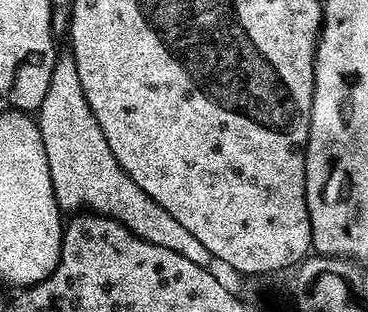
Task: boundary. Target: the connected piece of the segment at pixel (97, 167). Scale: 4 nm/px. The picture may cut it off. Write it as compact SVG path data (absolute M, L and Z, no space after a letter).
M58 53L57 63L51 76L51 84L47 84L47 96L43 96L41 109L36 111L35 121L39 132L43 136L43 148L47 152L47 164L51 168L51 184L55 188L55 200L59 204L62 212L81 212L89 211L95 214L106 214L108 218L114 218L115 221L123 223L128 230L135 232L137 237L146 238L151 244L159 244L163 248L171 248L171 252L179 252L179 256L187 256L187 260L192 260L195 264L203 267L210 265L211 259L207 248L203 248L203 243L167 208L155 204L127 172L115 160L107 140L103 136L103 128L99 128L99 120L95 120L95 112L91 112L91 104L87 104L87 96L83 96L83 84L79 84L79 68L75 68L75 60L72 53Z

